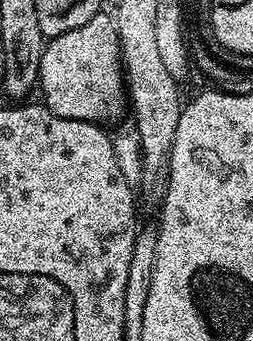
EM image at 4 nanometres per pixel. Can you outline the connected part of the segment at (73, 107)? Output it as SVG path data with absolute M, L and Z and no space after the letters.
M108 16L92 17L83 27L67 31L67 35L48 38L37 75L45 108L63 119L106 123L115 120L124 109L126 112L127 84L120 39Z

